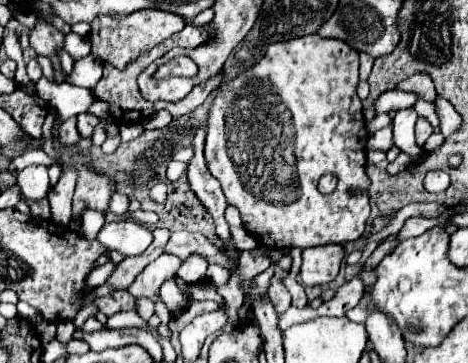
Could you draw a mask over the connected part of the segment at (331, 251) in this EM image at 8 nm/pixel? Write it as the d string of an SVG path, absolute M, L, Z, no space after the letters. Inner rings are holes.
M319 246L301 252L301 282L305 286L323 286L335 280L343 260L343 246Z

